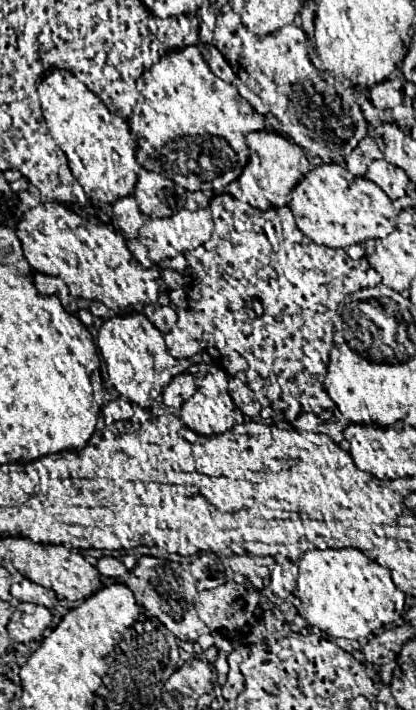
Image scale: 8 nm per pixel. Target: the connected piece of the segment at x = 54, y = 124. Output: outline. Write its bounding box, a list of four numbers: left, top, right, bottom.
[39,68,141,205]

